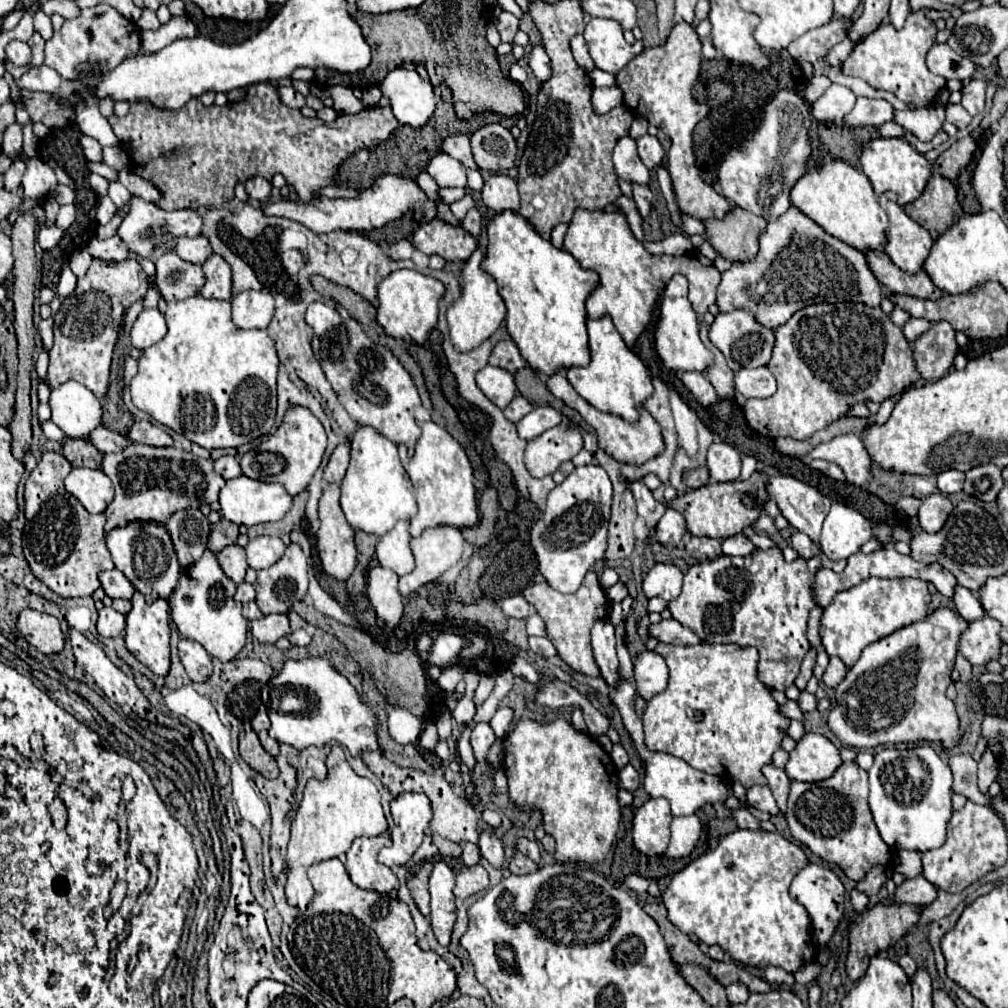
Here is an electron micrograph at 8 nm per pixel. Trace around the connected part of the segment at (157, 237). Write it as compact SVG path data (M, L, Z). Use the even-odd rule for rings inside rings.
M138 196L132 198L132 208L128 212L128 216L124 216L122 224L116 230L116 236L126 244L130 254L136 254L140 258L148 258L154 248L162 242L166 242L168 238L180 238L180 236L198 236L202 228L202 220L198 216L198 212L194 210L172 210L166 212L162 208L158 208L152 202L146 202Z

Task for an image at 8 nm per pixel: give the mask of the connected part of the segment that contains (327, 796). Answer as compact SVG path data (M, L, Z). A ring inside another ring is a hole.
M336 744L332 746L328 758L328 776L324 780L310 778L304 790L302 804L296 812L296 818L292 820L292 838L288 844L288 854L286 854L286 900L292 906L298 906L300 912L304 912L308 902L312 900L312 884L306 876L306 870L322 860L342 856L354 838L358 836L378 836L386 832L388 822L384 818L382 806L380 806L380 794L372 780L358 776L350 764L346 762L346 756L342 748Z

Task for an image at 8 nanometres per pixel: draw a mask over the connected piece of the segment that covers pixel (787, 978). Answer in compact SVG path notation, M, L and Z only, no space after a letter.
M768 966L768 968L764 970L764 978L766 978L770 984L788 984L788 986L794 984L794 976L788 974L788 972L782 970L782 968L776 968L776 966Z

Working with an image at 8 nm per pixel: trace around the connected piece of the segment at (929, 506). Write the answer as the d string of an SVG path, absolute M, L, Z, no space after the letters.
M930 494L928 498L922 500L922 506L920 506L920 512L918 512L918 520L920 520L920 526L926 530L926 532L938 532L946 518L950 516L952 512L952 502L942 496L942 494Z

